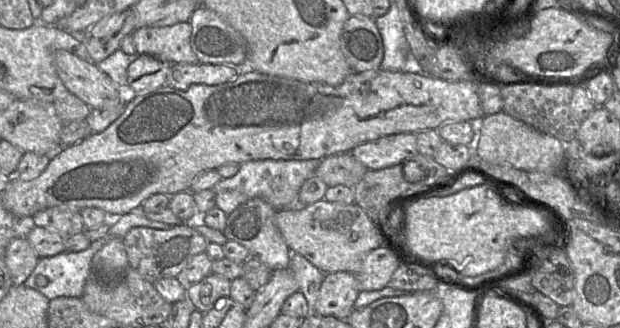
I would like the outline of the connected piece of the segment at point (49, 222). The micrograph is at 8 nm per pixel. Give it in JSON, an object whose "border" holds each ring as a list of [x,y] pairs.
{"border":[[[50,207],[36,212],[29,219],[34,226],[58,233],[63,238],[69,238],[85,230],[80,213],[67,208]]]}

